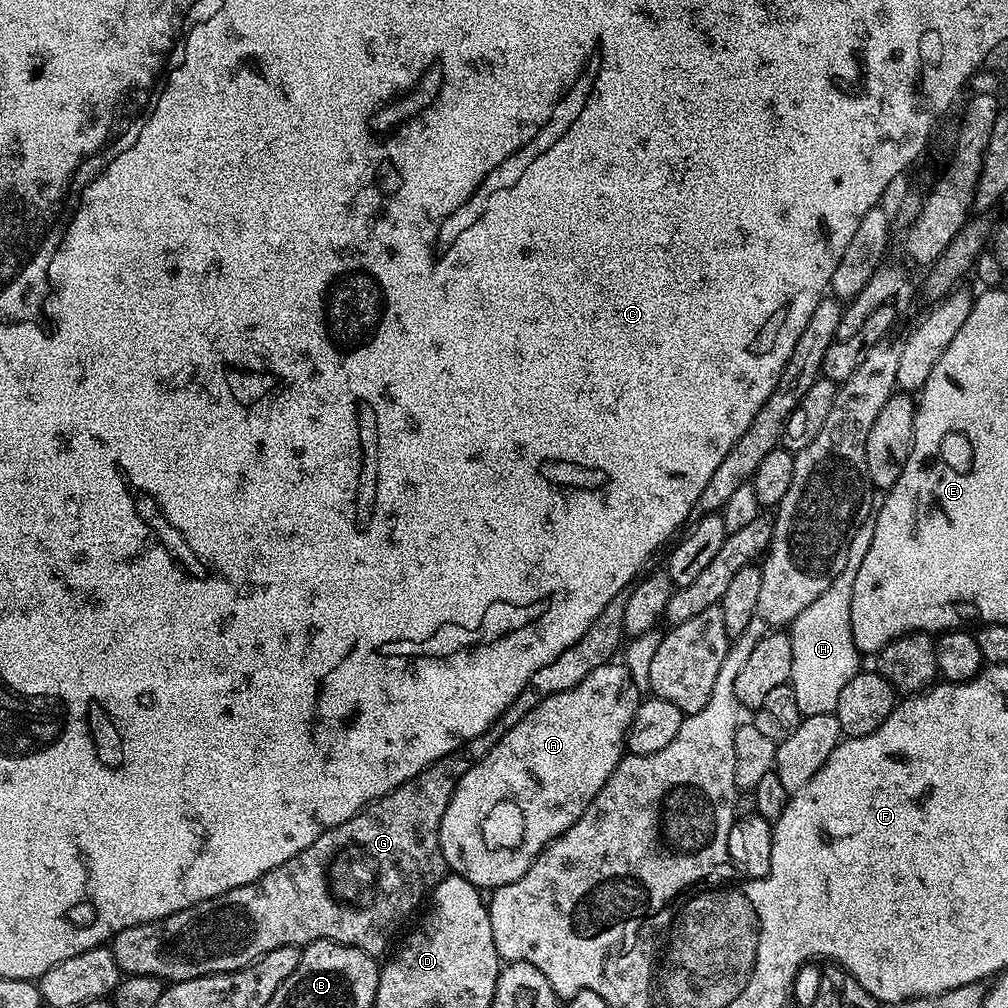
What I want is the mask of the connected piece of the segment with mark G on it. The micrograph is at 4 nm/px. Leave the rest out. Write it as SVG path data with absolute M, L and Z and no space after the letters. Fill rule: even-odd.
M627 591L610 598L610 602L606 602L606 610L594 618L590 630L586 630L586 634L582 634L574 646L562 650L562 654L558 654L550 666L542 666L538 677L540 692L536 686L523 688L514 703L506 706L504 713L485 732L466 740L463 748L455 748L449 756L443 756L425 772L418 773L379 800L369 802L346 822L326 830L326 834L314 838L306 850L294 854L294 858L282 862L282 866L270 870L246 886L238 886L218 898L204 900L164 920L152 920L148 924L130 926L115 933L110 947L121 973L129 976L157 976L165 982L189 980L219 972L236 972L239 968L247 968L255 960L261 960L270 950L313 944L316 940L352 944L366 954L383 957L389 951L388 943L407 922L408 915L423 900L425 903L426 897L446 875L444 855L440 849L440 823L462 774L477 764L508 733L508 729L518 726L518 722L522 722L522 718L526 718L526 714L530 714L530 710L540 704L542 697L568 692L578 686L586 674L594 674L598 666L609 663L615 657L612 655L621 651L625 639L624 607L627 601Z

